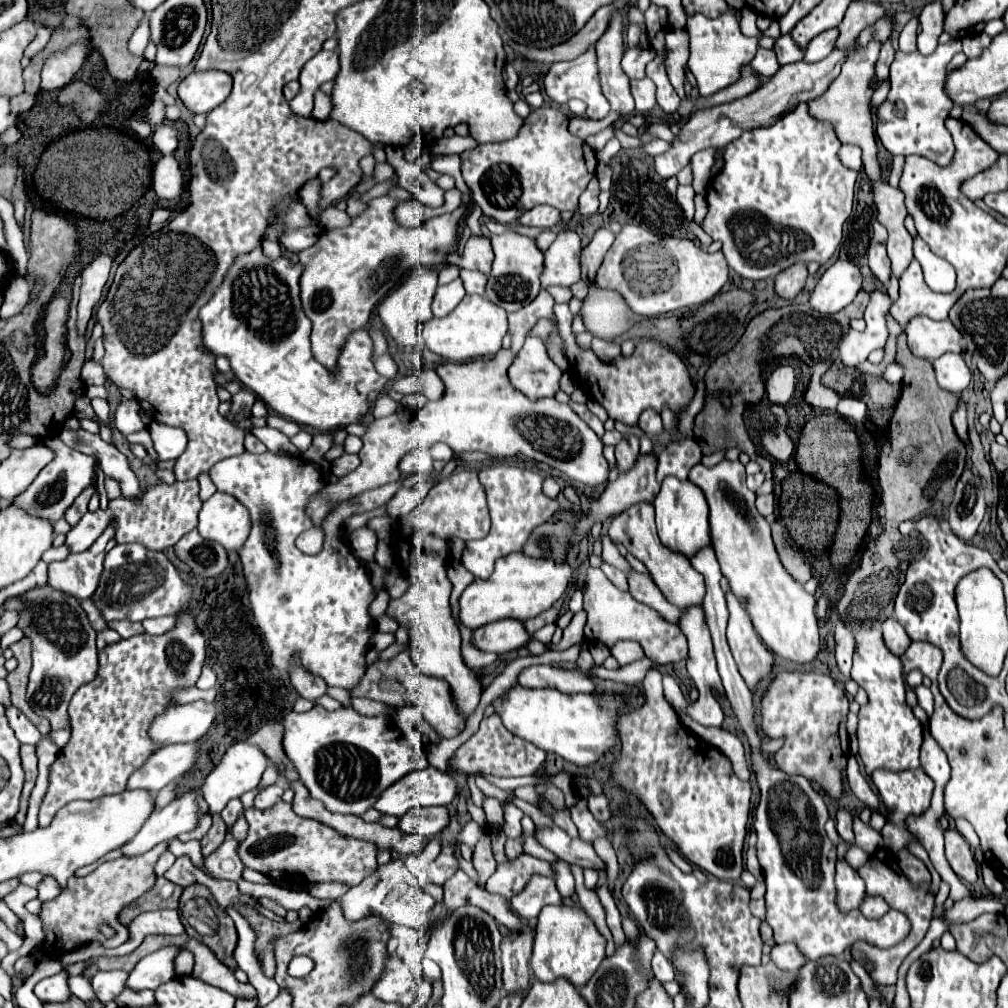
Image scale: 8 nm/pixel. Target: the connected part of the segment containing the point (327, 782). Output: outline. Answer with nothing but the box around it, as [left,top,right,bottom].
[283,705,427,815]

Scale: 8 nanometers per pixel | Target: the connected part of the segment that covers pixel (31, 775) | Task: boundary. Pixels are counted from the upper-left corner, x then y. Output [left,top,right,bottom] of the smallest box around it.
[15,745,37,827]

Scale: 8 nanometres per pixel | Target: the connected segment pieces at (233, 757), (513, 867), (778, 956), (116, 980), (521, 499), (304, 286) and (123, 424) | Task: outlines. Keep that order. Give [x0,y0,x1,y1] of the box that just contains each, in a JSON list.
[[203,741,267,813],[485,853,553,897],[771,943,807,971],[91,971,127,1003],[461,465,559,579],[299,187,471,371],[115,401,147,437]]

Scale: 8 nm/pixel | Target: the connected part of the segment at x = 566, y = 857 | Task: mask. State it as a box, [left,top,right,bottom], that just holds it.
[533,827,603,869]

